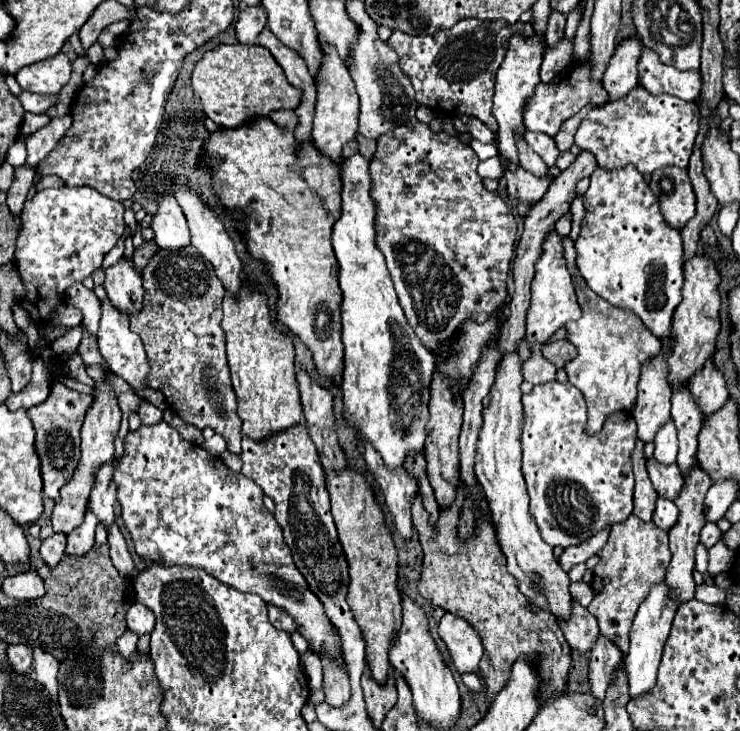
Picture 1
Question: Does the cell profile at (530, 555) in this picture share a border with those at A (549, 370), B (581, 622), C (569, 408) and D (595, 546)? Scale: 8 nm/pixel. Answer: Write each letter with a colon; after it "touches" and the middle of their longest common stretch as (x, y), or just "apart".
A: touches (521, 371)
B: touches (571, 612)
C: touches (524, 478)
D: touches (560, 565)

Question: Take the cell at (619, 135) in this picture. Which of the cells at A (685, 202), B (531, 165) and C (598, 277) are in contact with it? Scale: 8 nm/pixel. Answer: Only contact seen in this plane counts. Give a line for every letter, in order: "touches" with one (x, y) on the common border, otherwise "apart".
A: touches (669, 165)
B: apart
C: touches (622, 167)

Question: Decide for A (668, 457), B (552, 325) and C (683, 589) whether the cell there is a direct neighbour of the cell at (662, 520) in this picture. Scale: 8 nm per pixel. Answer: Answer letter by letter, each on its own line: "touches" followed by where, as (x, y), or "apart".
A: apart
B: apart
C: touches (677, 516)

